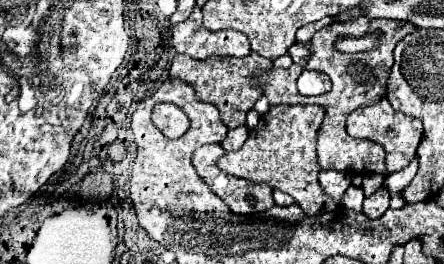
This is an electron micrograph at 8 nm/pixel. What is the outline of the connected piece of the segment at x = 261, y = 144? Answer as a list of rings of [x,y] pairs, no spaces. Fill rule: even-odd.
[[[276,105],[260,117],[260,123],[254,129],[250,129],[242,149],[226,153],[218,161],[218,167],[230,175],[248,179],[252,183],[266,183],[272,189],[292,195],[306,215],[334,211],[340,203],[330,199],[318,183],[316,131],[322,117],[324,109],[320,105]]]

